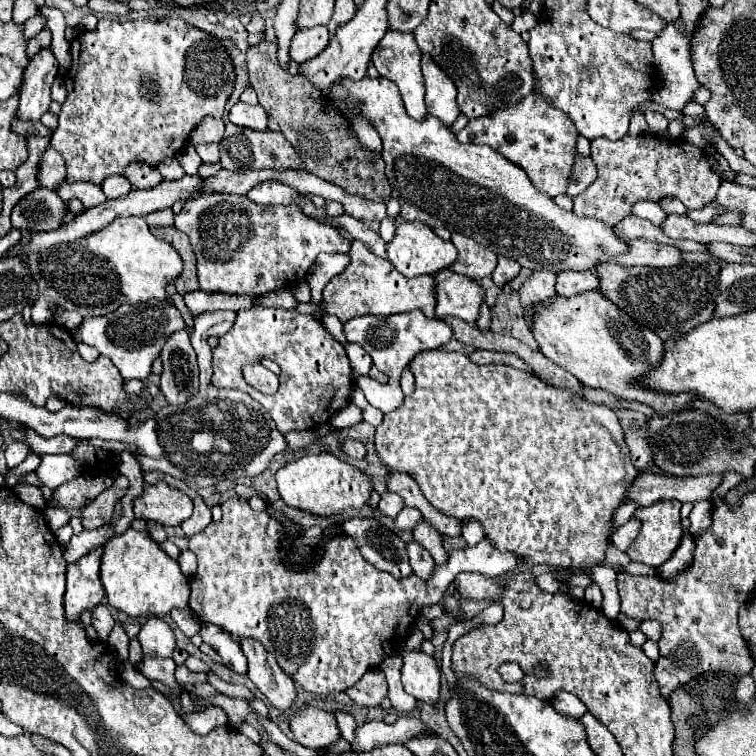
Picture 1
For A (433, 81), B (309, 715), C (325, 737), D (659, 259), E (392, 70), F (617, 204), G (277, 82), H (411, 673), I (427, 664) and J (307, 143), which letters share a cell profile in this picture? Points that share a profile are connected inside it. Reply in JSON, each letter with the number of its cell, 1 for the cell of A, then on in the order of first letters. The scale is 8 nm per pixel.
{"A":1,"B":2,"C":2,"D":3,"E":4,"F":5,"G":6,"H":7,"I":7,"J":6}

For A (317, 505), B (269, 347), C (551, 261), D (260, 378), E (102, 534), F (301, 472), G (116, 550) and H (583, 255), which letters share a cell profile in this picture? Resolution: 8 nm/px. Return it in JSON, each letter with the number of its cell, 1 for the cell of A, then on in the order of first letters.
{"A":1,"B":2,"C":3,"D":4,"E":5,"F":1,"G":6,"H":3}

